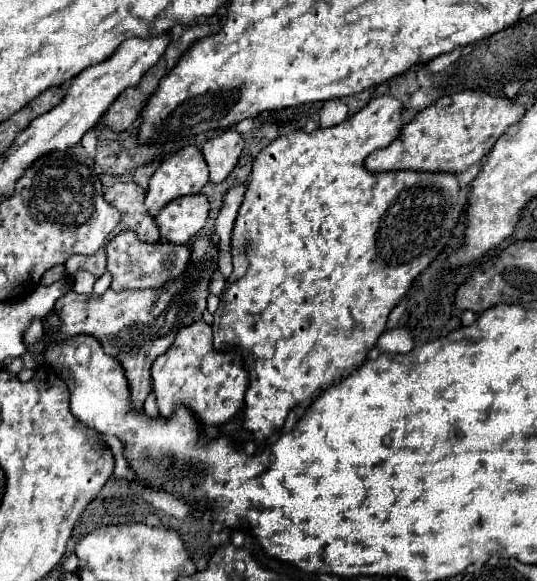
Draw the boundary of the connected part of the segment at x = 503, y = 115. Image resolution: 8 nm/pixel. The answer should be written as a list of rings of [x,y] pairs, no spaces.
[[[459,91],[445,95],[419,111],[413,121],[405,123],[389,147],[371,153],[365,159],[365,167],[373,173],[405,169],[463,173],[471,165],[479,163],[495,145],[497,137],[501,137],[509,125],[515,125],[519,119],[519,105],[499,93]]]

